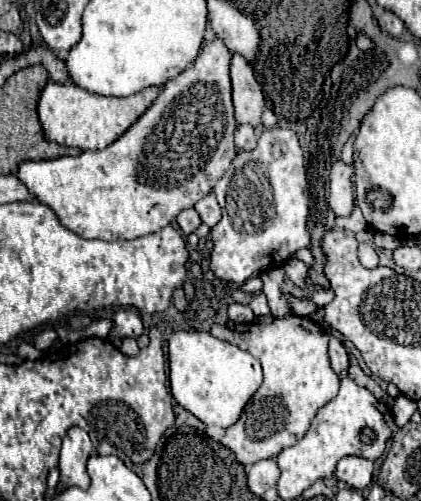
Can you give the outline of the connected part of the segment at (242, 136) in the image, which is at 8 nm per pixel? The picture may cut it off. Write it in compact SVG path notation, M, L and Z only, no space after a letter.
M237 125L237 129L235 129L235 147L251 151L251 149L255 149L255 145L257 145L257 137L255 137L253 127Z

